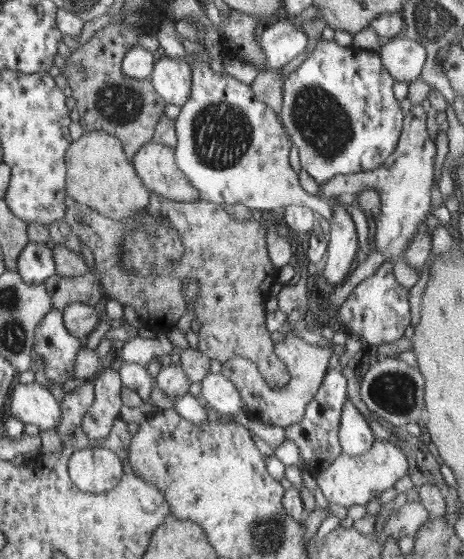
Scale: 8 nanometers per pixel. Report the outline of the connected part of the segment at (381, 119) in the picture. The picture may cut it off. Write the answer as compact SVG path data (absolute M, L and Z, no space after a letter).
M319 38L317 45L303 63L292 71L288 78L283 81L283 98L281 107L281 116L283 117L284 125L287 126L288 133L291 134L292 141L295 142L299 149L299 158L301 167L304 168L318 183L324 185L328 183L334 176L348 175L352 173L367 172L371 173L394 151L403 128L404 113L400 108L400 101L396 99L393 92L395 79L388 73L388 70L383 66L379 52L364 50L354 46L343 47L338 45L334 40L328 41L324 38Z

